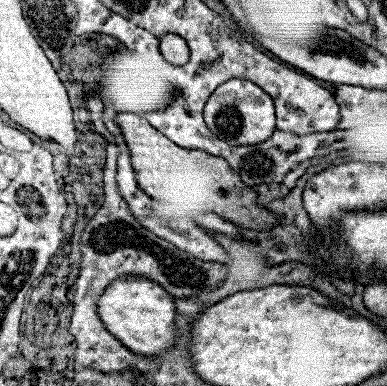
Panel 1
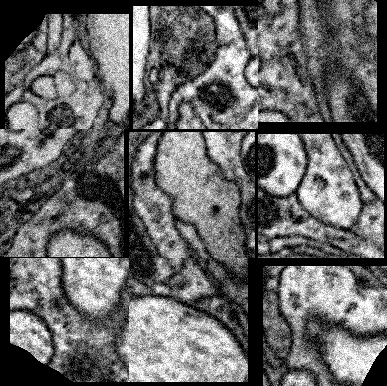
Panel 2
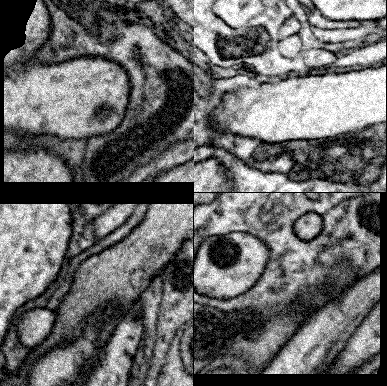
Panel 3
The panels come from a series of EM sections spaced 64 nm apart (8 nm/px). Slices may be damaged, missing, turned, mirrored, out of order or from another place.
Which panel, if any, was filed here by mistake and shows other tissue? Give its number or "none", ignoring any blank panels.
none

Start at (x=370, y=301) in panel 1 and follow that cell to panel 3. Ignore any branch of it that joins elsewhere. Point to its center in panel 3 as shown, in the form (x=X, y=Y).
(x=36, y=324)

